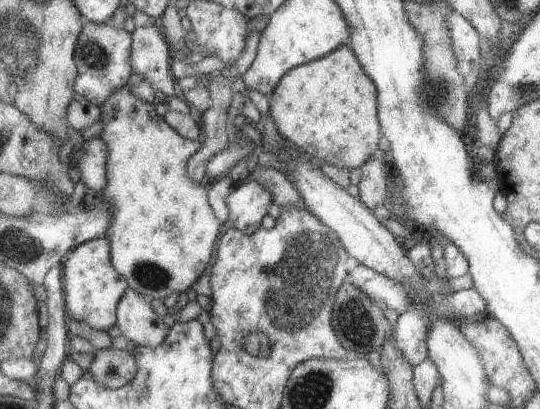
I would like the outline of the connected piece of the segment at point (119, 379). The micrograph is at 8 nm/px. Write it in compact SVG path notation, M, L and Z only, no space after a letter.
M109 346L92 352L91 363L86 367L99 387L116 390L135 377L137 364L134 355L127 350Z

